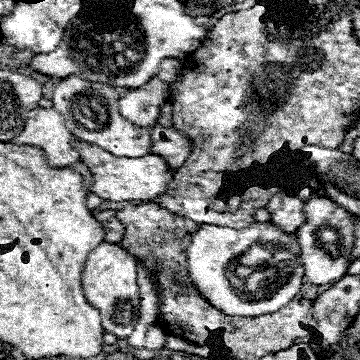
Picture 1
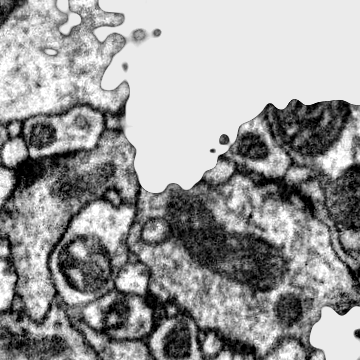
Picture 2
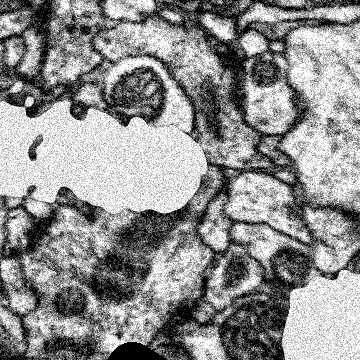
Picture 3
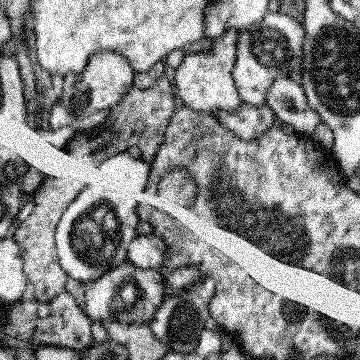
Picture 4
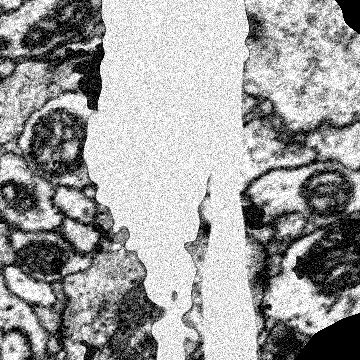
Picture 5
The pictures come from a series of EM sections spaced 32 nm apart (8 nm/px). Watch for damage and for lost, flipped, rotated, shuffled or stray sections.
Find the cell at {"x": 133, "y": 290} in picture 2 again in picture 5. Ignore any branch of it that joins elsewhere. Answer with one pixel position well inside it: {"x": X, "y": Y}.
{"x": 74, "y": 205}

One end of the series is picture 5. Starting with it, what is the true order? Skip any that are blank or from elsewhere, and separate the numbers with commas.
5, 1, 4, 3, 2

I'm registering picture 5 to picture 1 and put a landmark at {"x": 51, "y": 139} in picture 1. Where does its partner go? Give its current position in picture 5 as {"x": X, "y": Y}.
{"x": 340, "y": 137}

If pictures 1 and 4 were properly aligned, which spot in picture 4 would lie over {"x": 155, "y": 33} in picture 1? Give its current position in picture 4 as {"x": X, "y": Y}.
{"x": 354, "y": 125}

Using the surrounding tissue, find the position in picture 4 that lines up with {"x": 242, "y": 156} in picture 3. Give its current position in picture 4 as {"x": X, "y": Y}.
{"x": 156, "y": 97}

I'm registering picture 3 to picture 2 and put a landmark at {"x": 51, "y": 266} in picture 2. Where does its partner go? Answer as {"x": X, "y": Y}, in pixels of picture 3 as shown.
{"x": 141, "y": 61}

